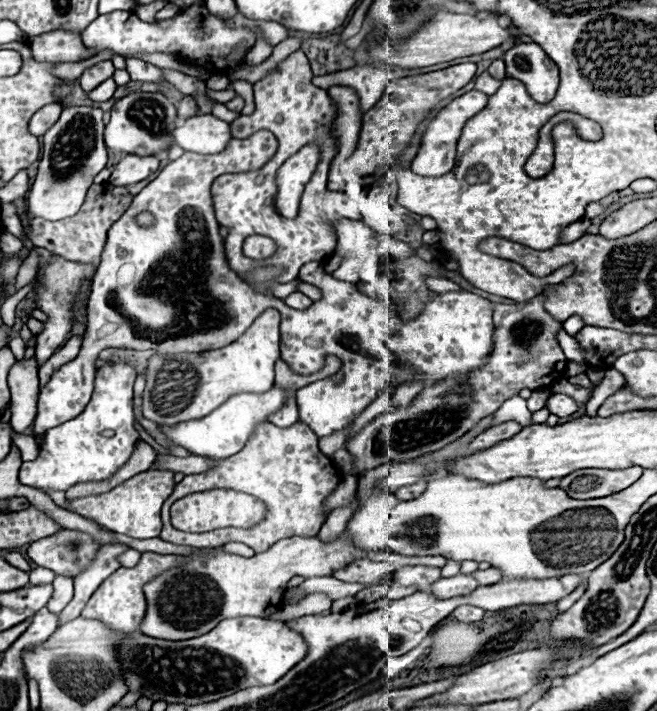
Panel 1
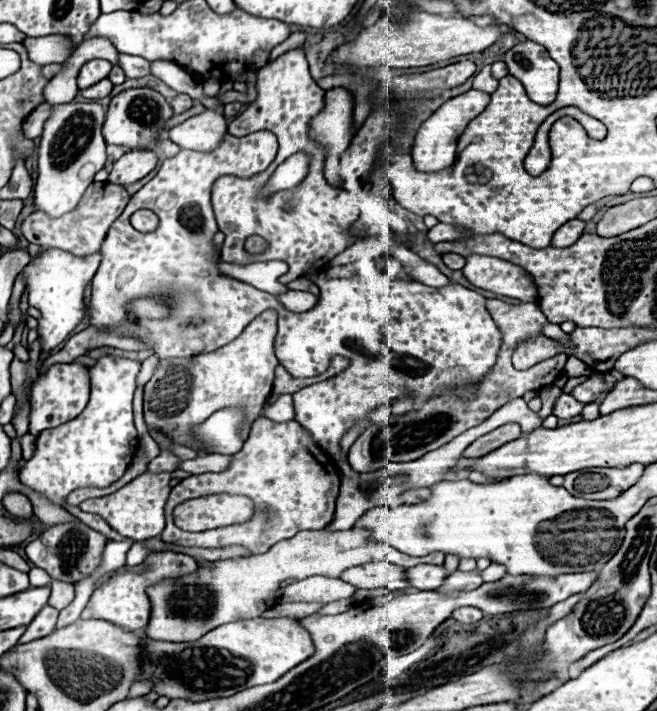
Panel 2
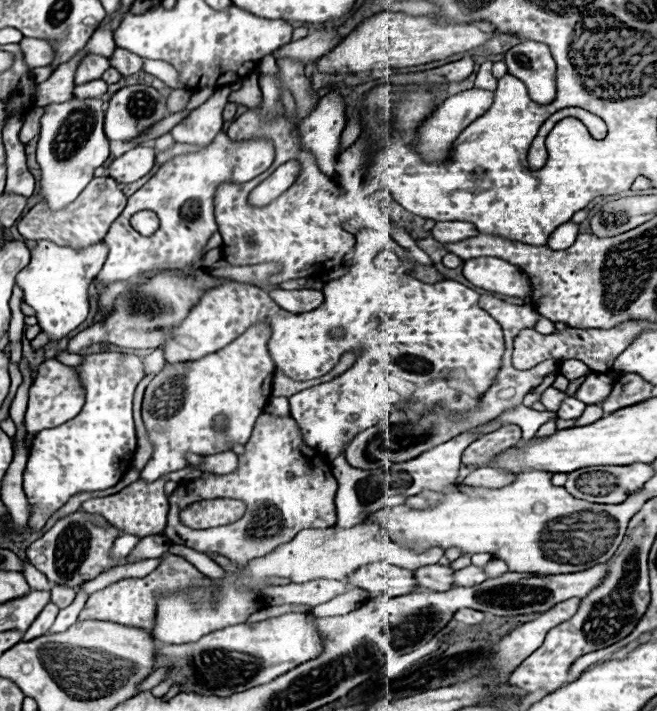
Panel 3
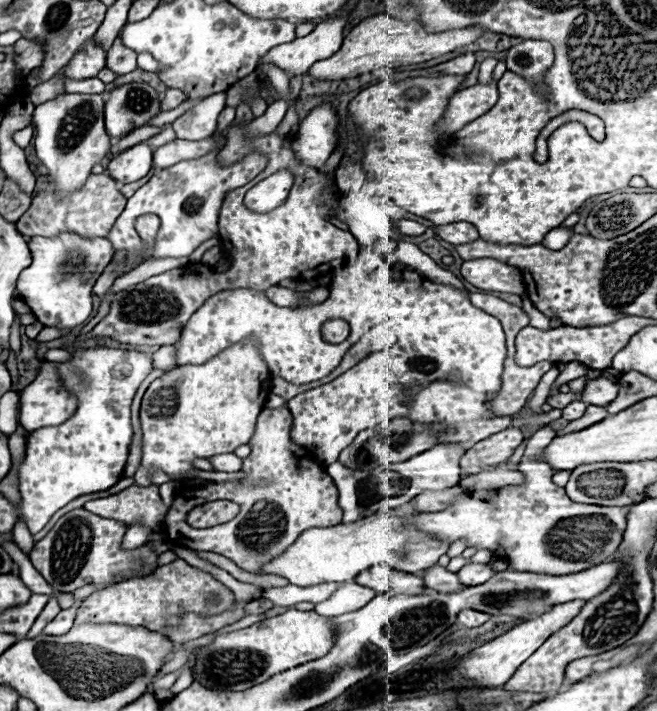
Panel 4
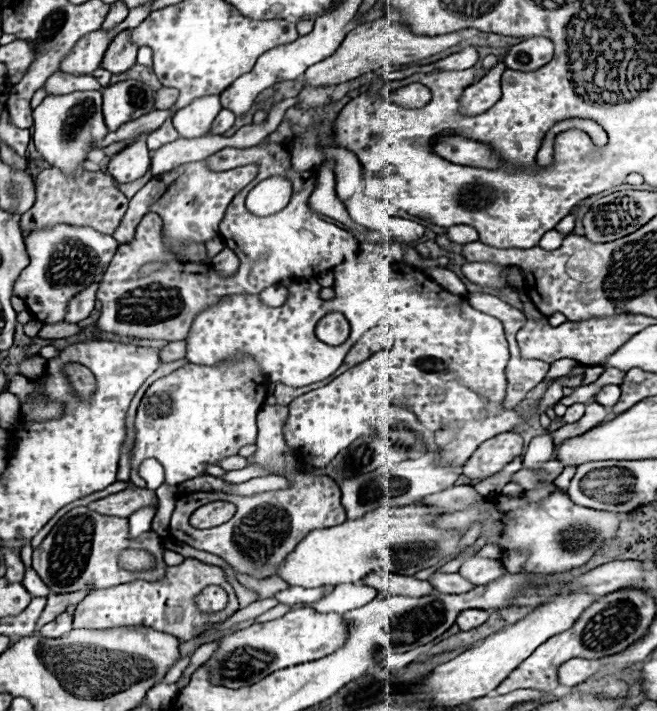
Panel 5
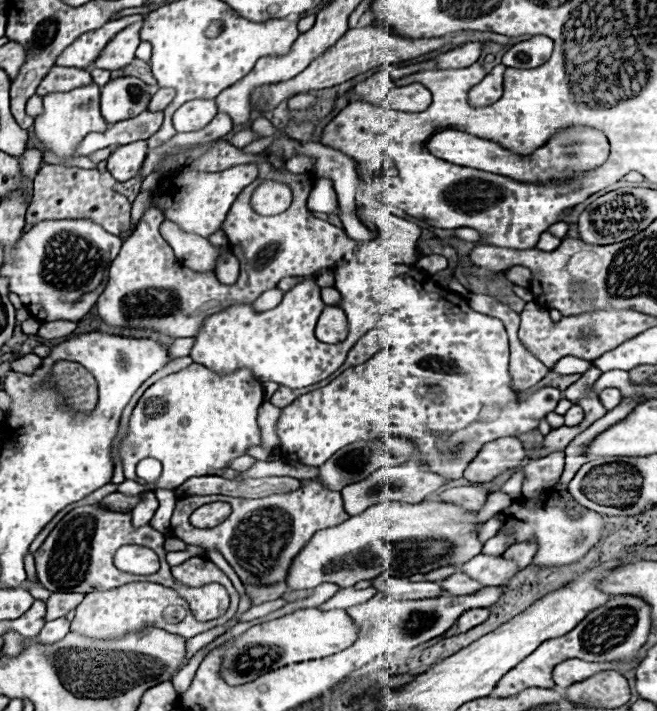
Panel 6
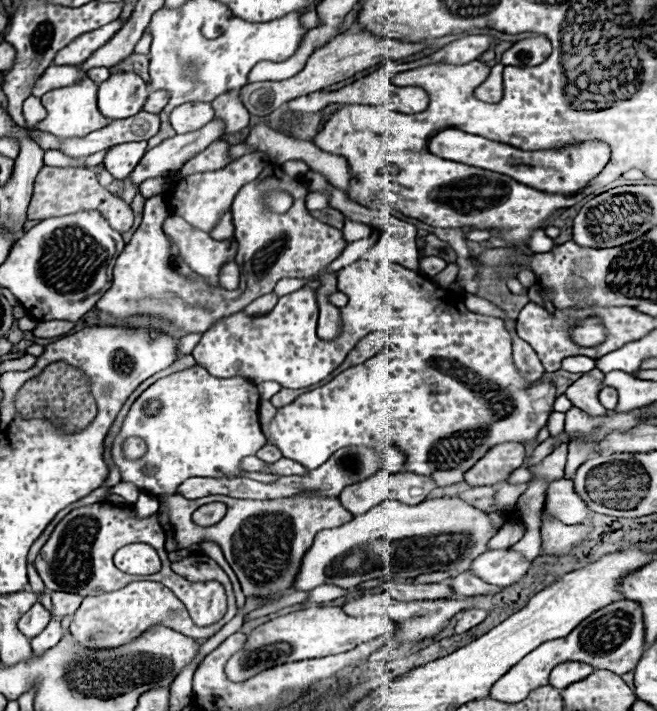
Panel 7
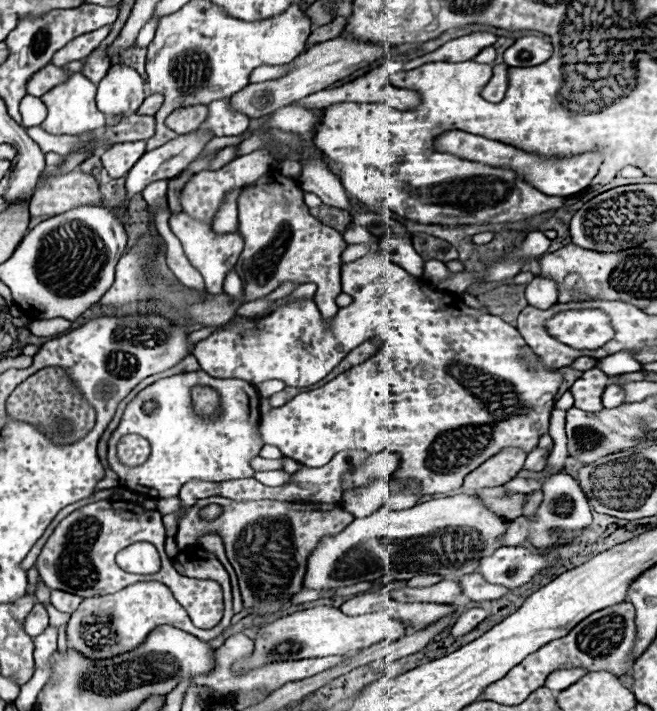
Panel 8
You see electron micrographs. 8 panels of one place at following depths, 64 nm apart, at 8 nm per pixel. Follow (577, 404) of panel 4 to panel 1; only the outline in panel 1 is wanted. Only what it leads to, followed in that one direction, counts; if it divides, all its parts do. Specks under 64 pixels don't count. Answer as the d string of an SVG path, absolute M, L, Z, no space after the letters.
M552 394L546 402L546 408L550 410L550 414L556 414L556 416L564 418L564 416L574 414L578 410L578 404L566 394Z

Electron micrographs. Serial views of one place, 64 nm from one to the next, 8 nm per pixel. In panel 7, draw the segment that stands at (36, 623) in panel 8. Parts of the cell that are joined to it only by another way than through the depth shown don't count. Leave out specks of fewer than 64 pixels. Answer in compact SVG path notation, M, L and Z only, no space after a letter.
M36 602L36 604L18 620L18 630L20 630L24 636L34 638L34 636L38 636L38 634L46 628L48 620L50 620L50 612L48 612L40 602Z

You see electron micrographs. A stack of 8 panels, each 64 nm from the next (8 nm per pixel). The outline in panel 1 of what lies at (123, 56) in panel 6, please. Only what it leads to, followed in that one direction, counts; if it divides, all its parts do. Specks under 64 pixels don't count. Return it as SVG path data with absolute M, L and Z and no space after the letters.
M126 58L126 70L130 74L132 80L136 82L162 82L166 80L164 78L164 70L154 66L154 64L148 64L148 62L142 62L142 60L136 60L136 58Z

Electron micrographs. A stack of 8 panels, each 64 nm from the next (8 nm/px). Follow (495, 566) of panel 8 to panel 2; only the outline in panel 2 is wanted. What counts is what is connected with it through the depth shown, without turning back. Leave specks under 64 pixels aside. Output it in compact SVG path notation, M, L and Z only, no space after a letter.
M458 570L458 572L450 574L444 580L444 584L438 588L438 592L450 594L450 592L456 592L456 590L474 590L480 584L482 584L482 578L480 578L480 574L476 570L472 570L472 572L460 572Z

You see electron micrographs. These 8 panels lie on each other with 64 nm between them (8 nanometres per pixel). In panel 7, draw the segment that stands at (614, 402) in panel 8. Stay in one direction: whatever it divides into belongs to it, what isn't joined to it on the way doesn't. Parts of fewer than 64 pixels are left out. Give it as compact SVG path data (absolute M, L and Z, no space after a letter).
M608 386L602 388L600 390L600 402L606 410L614 410L616 404L618 404L618 392L614 388L608 388Z

